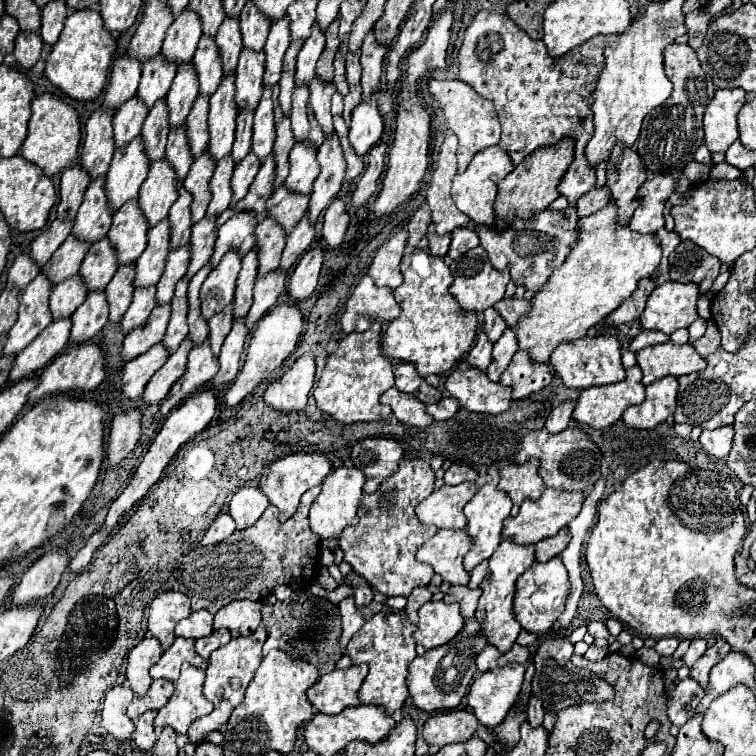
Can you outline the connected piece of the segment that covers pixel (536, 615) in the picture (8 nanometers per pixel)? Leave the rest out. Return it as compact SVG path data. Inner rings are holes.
M554 557L546 563L538 561L532 563L516 581L516 593L514 593L514 615L522 625L522 629L536 635L544 635L548 629L552 629L560 613L564 611L568 589L570 589L568 573L560 557Z

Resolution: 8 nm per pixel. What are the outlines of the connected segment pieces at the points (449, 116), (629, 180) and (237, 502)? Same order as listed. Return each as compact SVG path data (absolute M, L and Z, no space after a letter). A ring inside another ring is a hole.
M430 79L428 81L428 93L438 101L438 107L442 109L446 117L448 129L458 137L458 173L464 173L472 157L492 145L498 145L500 141L500 123L494 111L492 101L480 97L470 85L462 81L442 81L442 79Z
M616 145L616 149L612 149L606 187L610 189L610 201L618 207L616 221L620 225L630 223L632 213L636 209L636 193L646 181L646 173L648 171L636 151L624 145Z
M244 487L232 497L230 515L236 521L238 529L246 529L246 527L252 527L260 519L260 515L264 513L268 505L270 503L260 489Z

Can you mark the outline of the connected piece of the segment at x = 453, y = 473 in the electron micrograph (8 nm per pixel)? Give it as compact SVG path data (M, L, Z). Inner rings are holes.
M452 463L450 469L444 473L444 483L446 485L458 485L462 481L476 481L476 477L478 477L478 473L470 465Z

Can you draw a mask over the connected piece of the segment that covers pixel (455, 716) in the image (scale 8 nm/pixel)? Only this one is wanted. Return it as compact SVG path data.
M466 709L436 713L426 721L422 737L432 747L444 747L468 741L476 733L476 727L478 727L476 715Z

